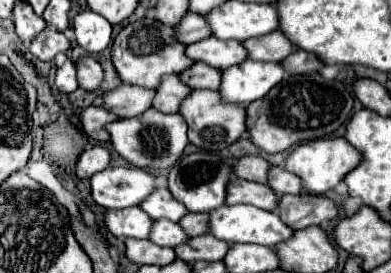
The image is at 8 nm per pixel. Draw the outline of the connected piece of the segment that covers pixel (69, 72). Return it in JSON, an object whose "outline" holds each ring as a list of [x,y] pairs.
{"outline":[[[66,61],[62,67],[58,67],[56,71],[56,77],[54,77],[54,83],[58,87],[60,93],[72,93],[78,89],[78,81],[76,81],[76,67],[74,67],[74,61]]]}

